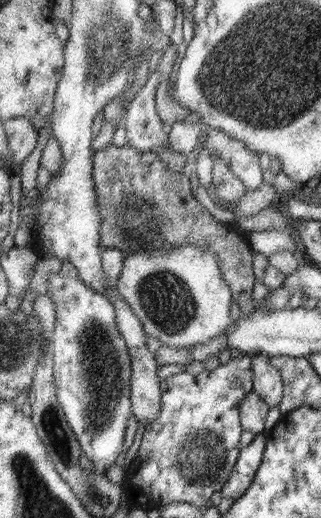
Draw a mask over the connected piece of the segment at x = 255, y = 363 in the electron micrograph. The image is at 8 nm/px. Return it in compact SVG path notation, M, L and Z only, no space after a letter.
M249 354L252 357L252 371L255 373L254 391L269 406L278 406L283 396L283 381L277 368L271 366L267 354Z

